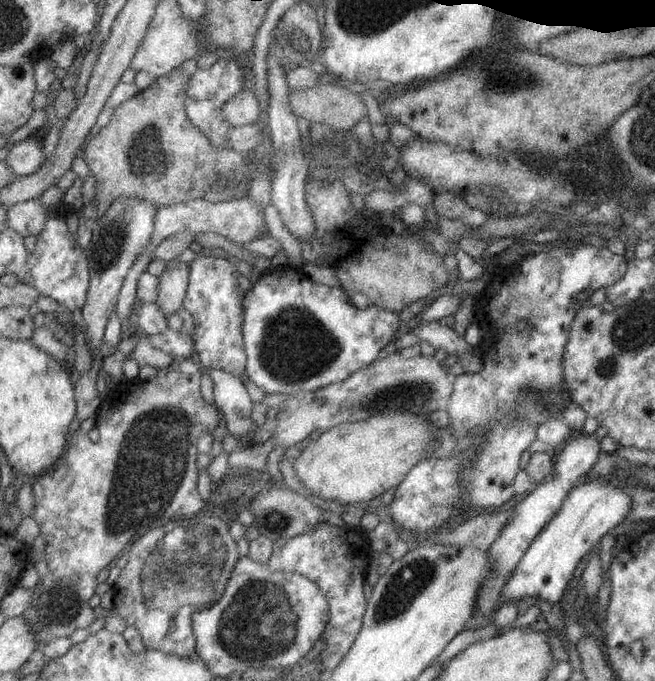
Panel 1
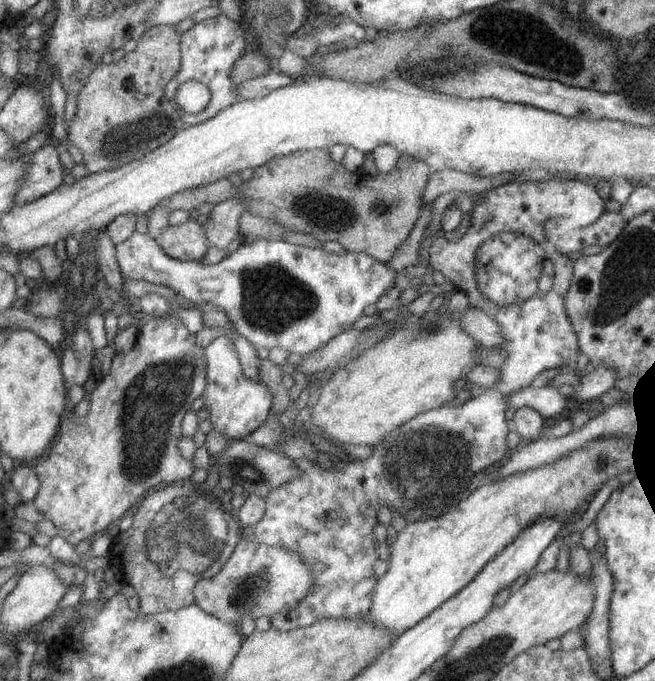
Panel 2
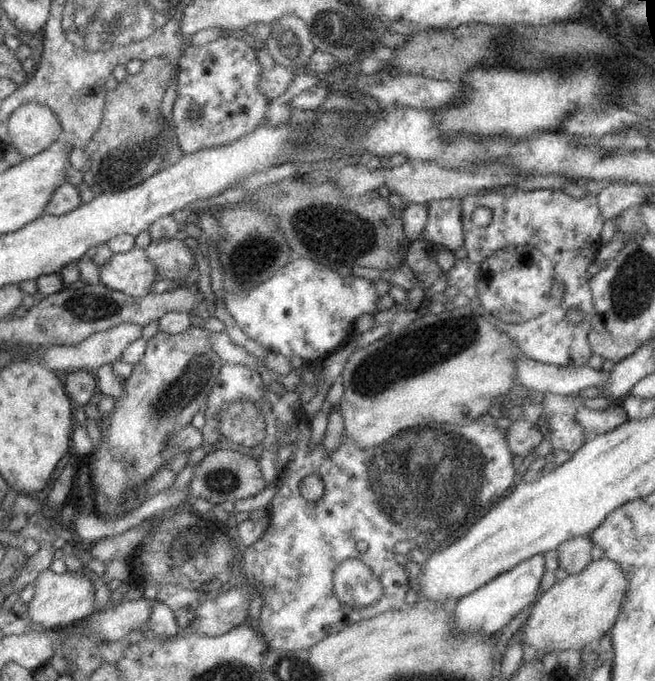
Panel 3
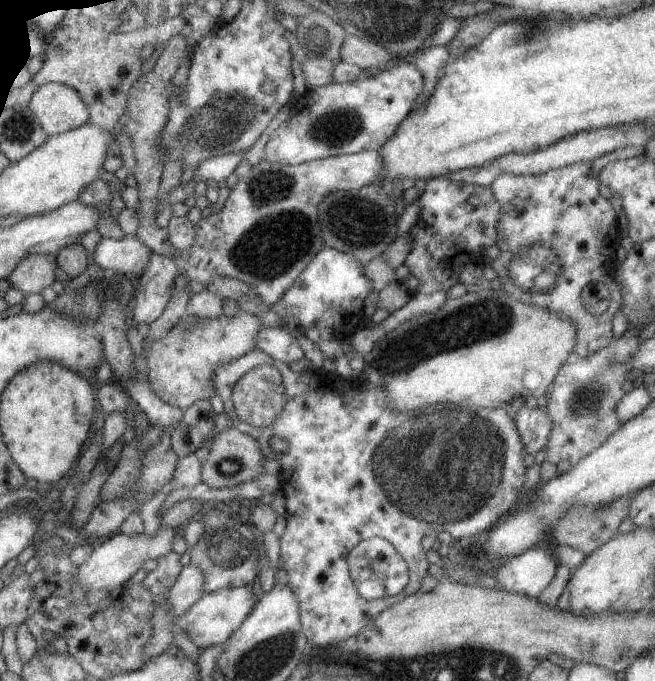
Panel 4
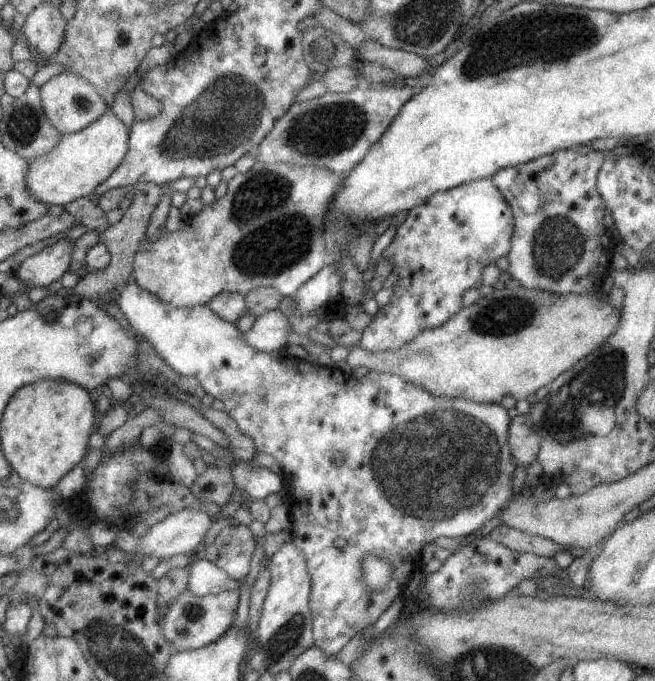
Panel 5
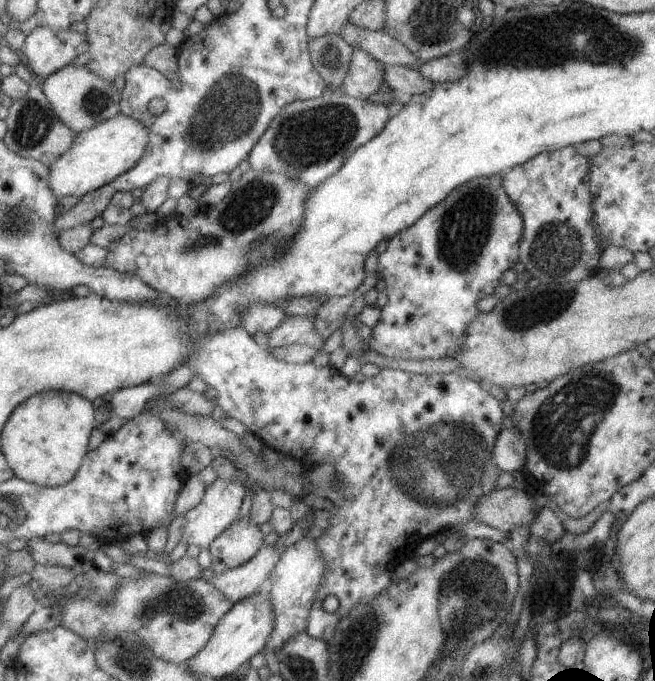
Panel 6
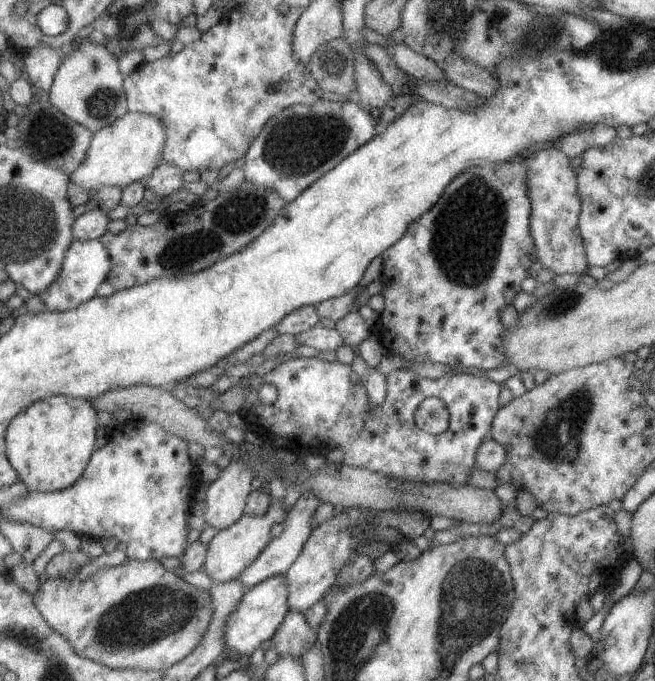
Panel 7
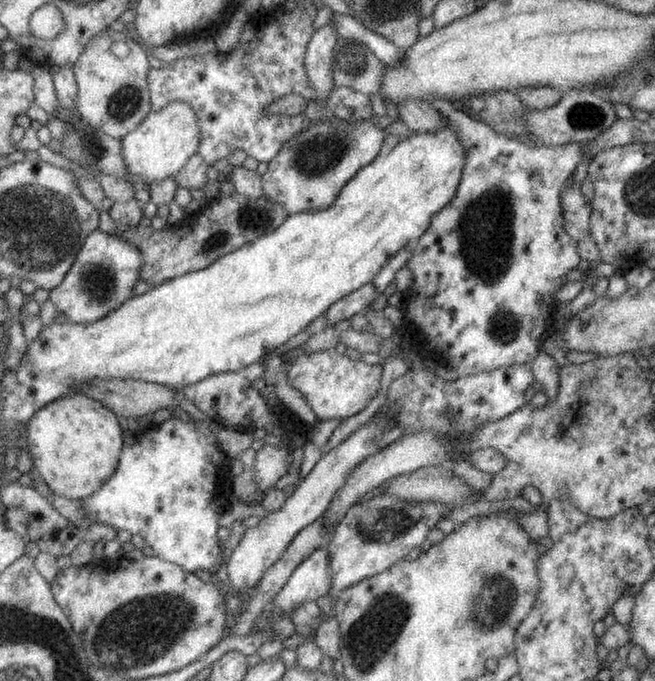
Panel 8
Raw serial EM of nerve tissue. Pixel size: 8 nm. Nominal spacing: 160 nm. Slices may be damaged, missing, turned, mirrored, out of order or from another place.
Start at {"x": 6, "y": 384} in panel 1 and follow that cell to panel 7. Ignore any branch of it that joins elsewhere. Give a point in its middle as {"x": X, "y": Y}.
{"x": 49, "y": 444}

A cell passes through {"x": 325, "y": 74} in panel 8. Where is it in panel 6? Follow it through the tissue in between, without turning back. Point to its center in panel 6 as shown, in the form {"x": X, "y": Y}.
{"x": 328, "y": 15}

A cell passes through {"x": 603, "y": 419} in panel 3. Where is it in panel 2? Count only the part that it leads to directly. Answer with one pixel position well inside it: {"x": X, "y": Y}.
{"x": 546, "y": 401}

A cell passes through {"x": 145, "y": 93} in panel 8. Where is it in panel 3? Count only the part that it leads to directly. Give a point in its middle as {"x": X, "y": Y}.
{"x": 33, "y": 127}

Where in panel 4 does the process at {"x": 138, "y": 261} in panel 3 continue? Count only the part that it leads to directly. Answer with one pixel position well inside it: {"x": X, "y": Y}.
{"x": 127, "y": 256}

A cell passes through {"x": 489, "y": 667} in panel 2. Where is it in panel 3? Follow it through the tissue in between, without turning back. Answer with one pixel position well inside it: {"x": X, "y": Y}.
{"x": 574, "y": 613}

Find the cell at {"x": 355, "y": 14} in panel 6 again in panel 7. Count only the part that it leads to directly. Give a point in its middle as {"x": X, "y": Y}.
{"x": 383, "y": 14}

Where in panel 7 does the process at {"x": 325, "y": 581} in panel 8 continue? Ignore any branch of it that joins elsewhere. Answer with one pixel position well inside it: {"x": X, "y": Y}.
{"x": 258, "y": 615}

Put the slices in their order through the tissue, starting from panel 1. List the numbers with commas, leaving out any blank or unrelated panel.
1, 2, 3, 4, 5, 6, 7, 8

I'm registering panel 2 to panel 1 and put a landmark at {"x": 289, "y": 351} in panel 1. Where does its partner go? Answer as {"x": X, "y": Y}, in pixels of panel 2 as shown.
{"x": 280, "y": 310}

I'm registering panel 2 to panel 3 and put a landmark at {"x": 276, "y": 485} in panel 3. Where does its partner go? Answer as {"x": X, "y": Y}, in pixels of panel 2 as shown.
{"x": 268, "y": 470}

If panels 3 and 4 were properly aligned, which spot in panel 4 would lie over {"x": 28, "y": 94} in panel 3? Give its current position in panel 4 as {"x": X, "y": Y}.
{"x": 48, "y": 77}

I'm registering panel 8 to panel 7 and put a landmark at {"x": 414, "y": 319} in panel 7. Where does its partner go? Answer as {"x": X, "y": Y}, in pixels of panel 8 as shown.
{"x": 436, "y": 318}

